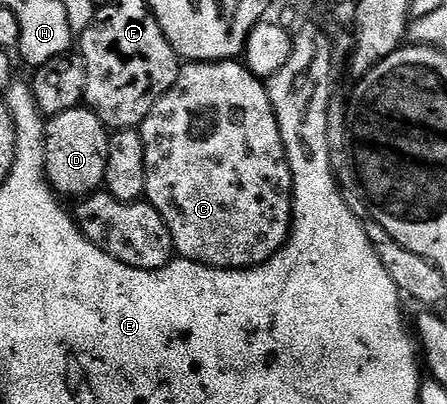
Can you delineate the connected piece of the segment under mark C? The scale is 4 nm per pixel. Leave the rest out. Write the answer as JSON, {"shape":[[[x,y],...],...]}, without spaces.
{"shape":[[[243,61],[188,62],[181,69],[176,83],[156,101],[138,129],[142,136],[142,148],[146,148],[144,198],[156,209],[158,216],[166,220],[166,228],[170,228],[173,251],[179,257],[201,262],[203,266],[215,266],[218,270],[247,270],[249,266],[262,265],[280,251],[288,238],[289,230],[292,229],[292,173],[267,85],[253,75]]]}

